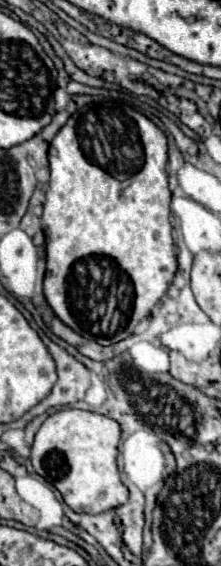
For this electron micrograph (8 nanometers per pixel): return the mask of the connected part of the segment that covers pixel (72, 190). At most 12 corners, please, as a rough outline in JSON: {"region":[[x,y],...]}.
{"region":[[128,104],[50,142],[44,296],[104,346],[178,270],[166,136]]}

